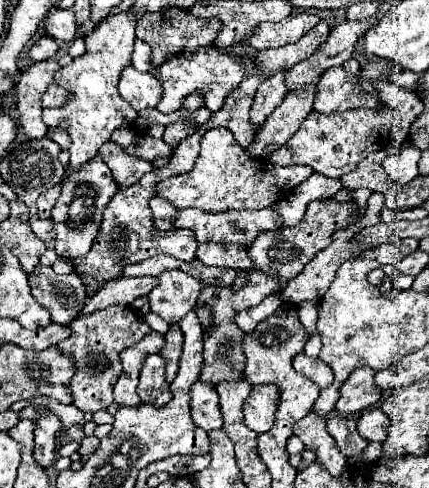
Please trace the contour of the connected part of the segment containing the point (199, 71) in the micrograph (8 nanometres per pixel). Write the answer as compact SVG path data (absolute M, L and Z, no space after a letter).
M205 47L205 49L199 49L199 51L175 55L175 57L171 57L171 61L167 61L157 71L157 79L161 81L161 87L163 87L163 97L159 99L157 109L161 113L177 111L181 101L187 95L191 95L195 91L201 91L205 95L205 107L211 113L215 113L223 105L225 97L235 89L235 85L239 85L243 81L243 77L245 77L243 59L239 55L221 53L215 47Z

